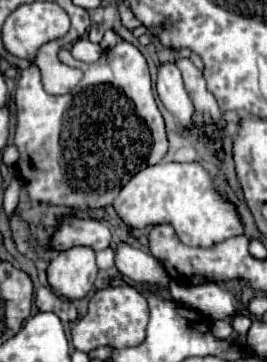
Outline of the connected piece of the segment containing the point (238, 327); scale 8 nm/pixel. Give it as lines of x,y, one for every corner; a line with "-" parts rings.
235,315
233,321
231,321
231,325
233,325
233,331
239,335
237,343
245,343
245,335
247,335
247,331
251,327
251,319
245,317
245,315

